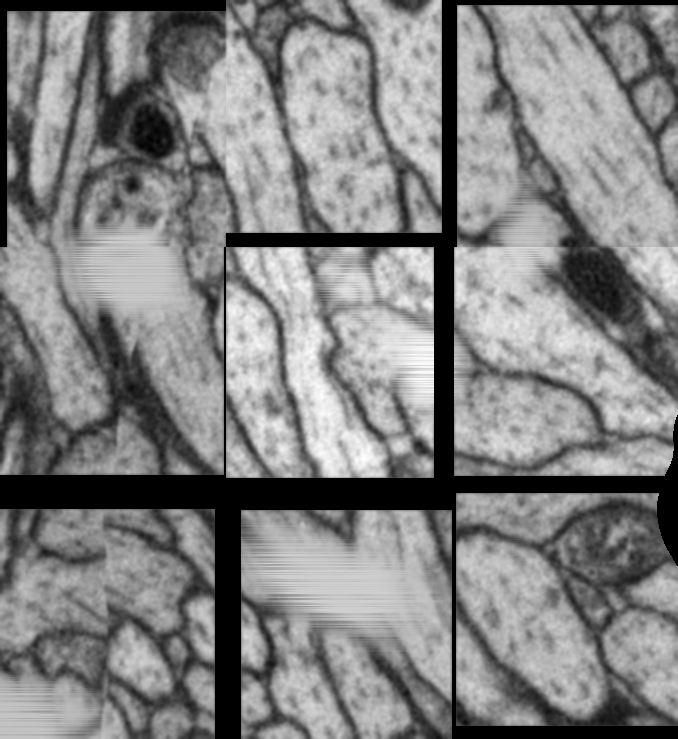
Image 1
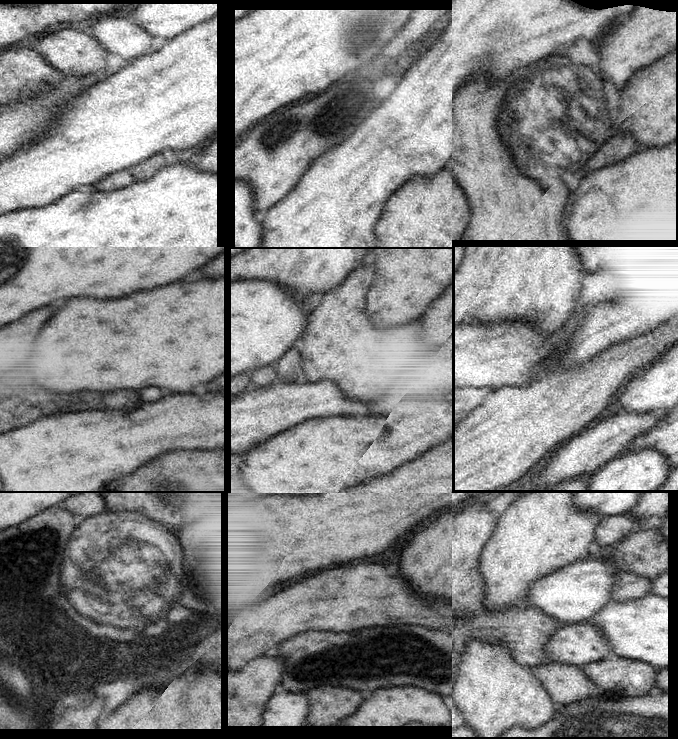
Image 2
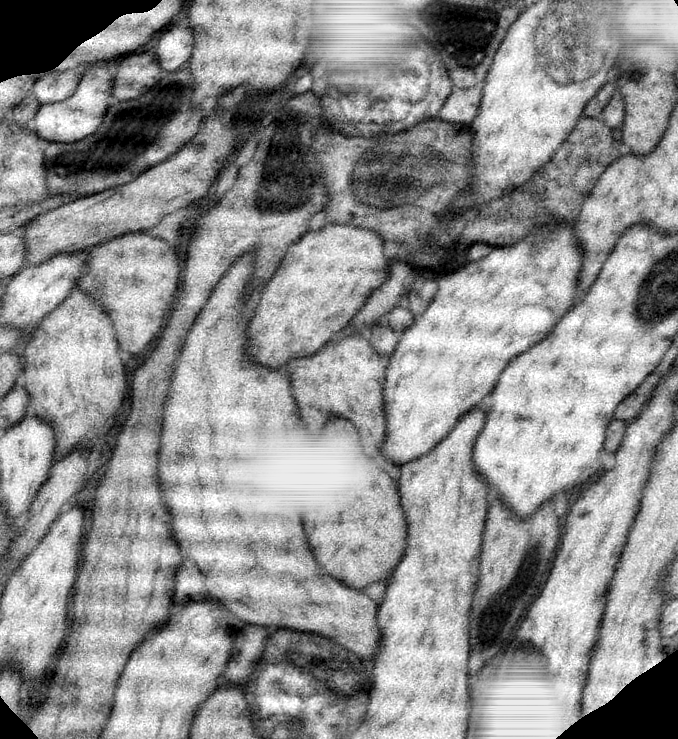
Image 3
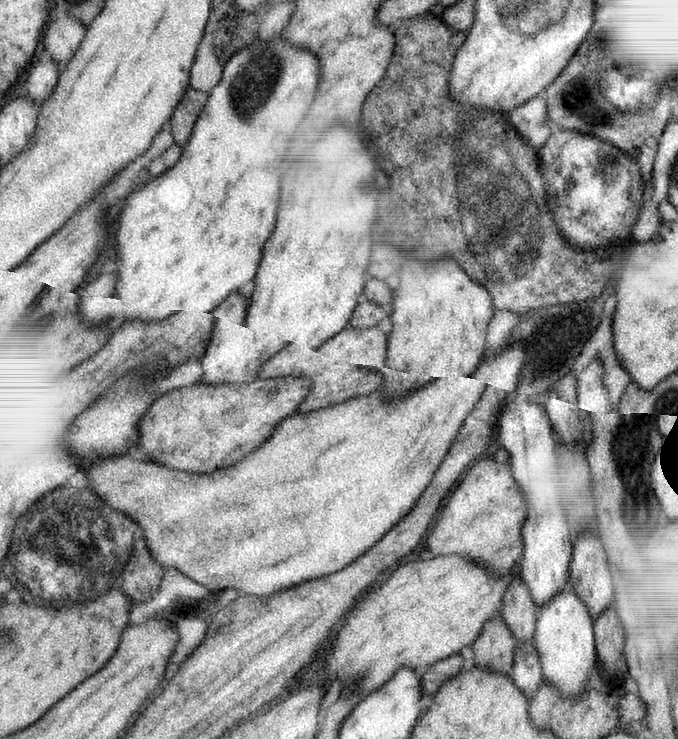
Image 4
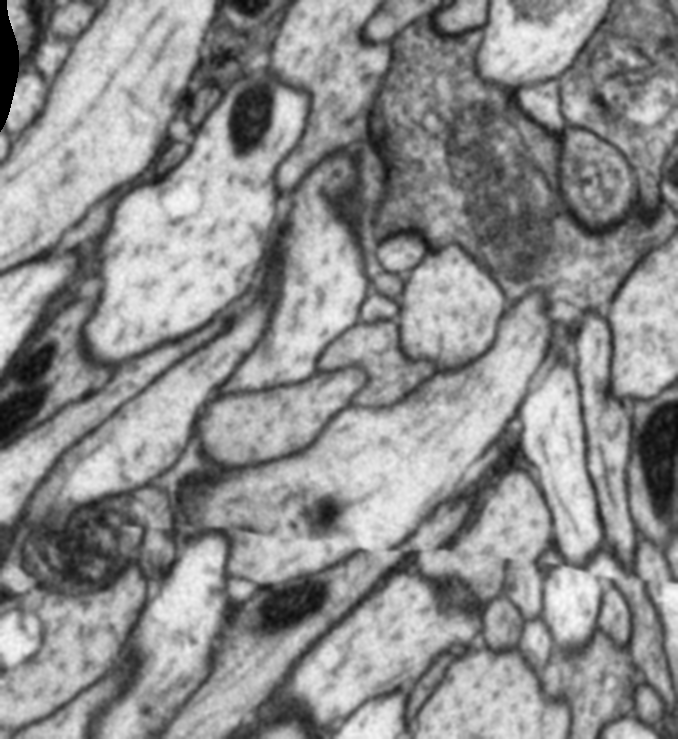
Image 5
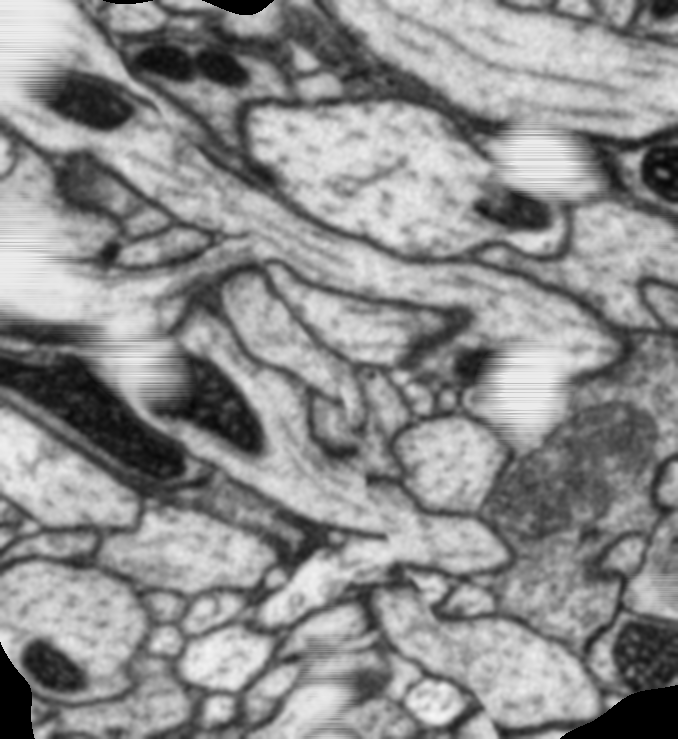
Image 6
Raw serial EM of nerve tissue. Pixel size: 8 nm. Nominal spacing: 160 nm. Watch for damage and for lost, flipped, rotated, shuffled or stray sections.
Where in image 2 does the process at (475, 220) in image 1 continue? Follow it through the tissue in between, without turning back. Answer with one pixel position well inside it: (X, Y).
(99, 246)

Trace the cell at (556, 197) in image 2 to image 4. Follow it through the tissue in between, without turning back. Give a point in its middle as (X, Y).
(327, 485)

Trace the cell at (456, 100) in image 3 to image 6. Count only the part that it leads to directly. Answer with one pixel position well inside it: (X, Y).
(675, 485)

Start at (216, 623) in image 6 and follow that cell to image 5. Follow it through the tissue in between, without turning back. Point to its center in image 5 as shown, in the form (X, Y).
(522, 583)

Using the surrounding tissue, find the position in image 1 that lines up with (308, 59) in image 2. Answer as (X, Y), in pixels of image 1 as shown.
(667, 270)

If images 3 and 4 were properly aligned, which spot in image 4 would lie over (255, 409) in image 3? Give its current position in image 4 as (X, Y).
(331, 460)

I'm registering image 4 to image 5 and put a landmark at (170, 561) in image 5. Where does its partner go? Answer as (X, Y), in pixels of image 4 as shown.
(170, 560)

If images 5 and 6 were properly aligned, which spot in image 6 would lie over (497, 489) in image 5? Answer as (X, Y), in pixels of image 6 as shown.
(262, 529)

